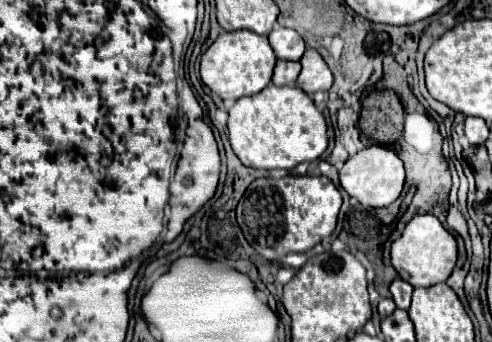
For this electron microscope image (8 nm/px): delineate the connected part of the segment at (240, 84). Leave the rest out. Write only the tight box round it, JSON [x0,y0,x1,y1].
[201,30,277,100]

